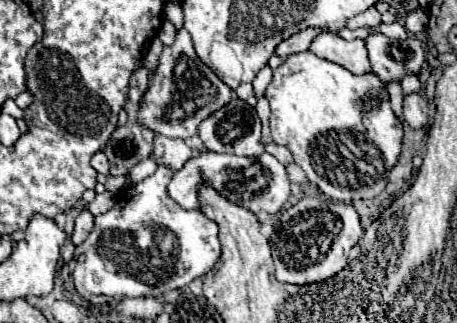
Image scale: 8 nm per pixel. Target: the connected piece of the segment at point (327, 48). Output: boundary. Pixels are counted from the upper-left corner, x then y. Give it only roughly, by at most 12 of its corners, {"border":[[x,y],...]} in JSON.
{"border":[[314,38],[310,52],[356,76],[372,72],[362,40]]}

